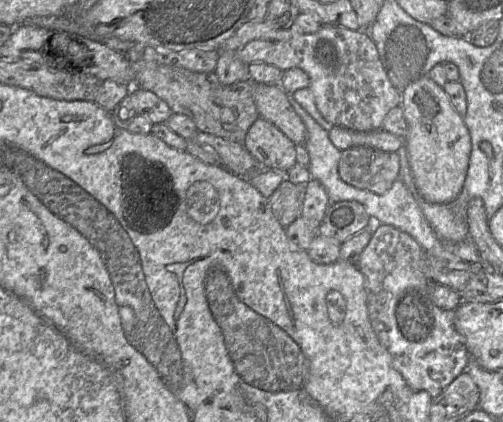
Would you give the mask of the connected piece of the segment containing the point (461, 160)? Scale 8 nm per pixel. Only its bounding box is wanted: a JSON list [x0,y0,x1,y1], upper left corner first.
[401,75,471,203]

